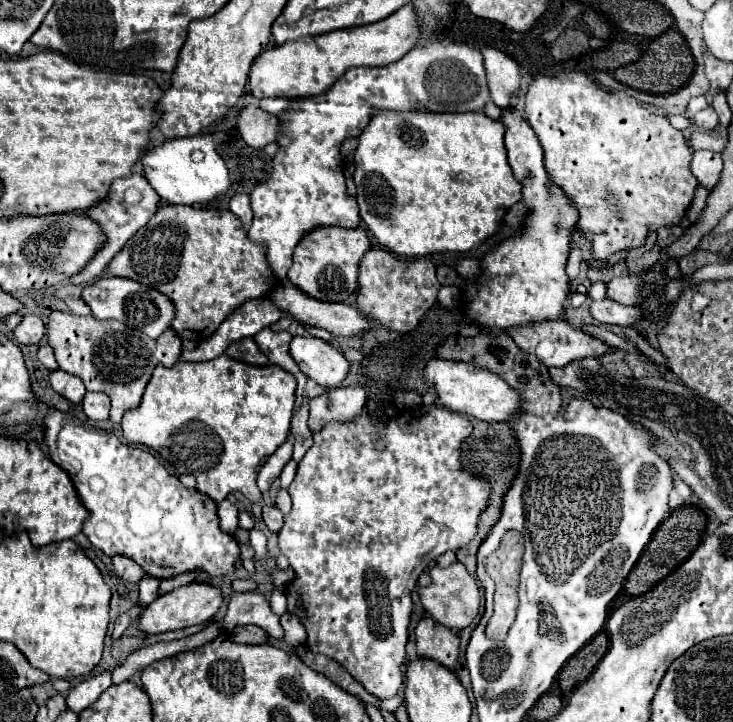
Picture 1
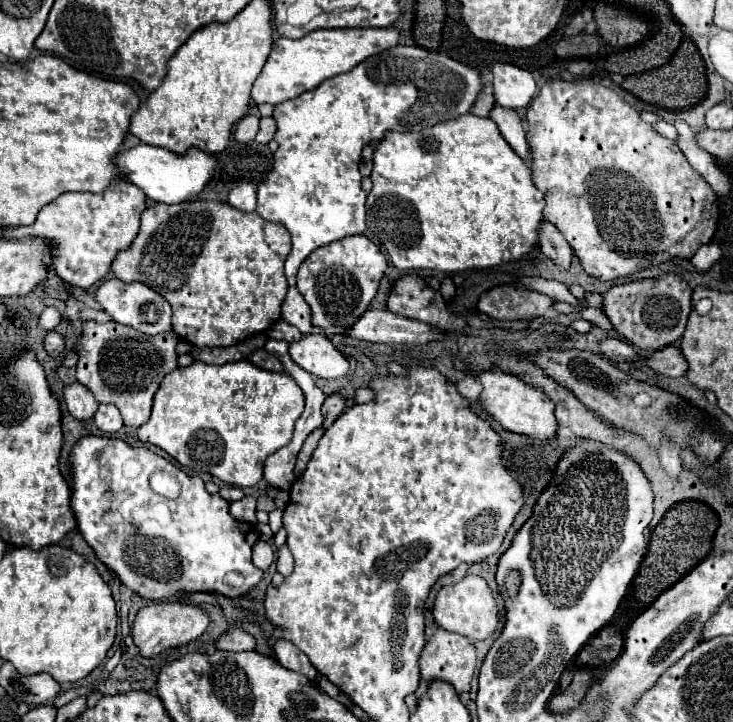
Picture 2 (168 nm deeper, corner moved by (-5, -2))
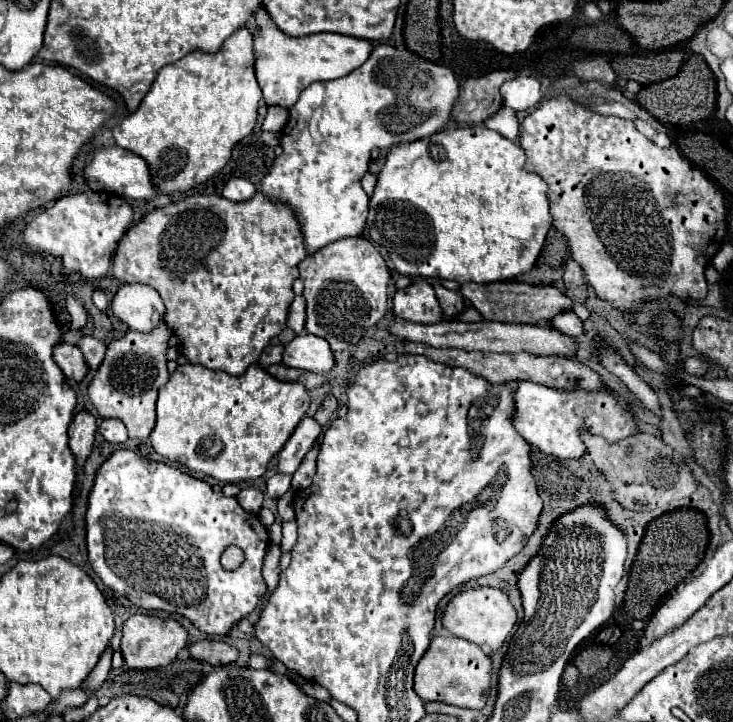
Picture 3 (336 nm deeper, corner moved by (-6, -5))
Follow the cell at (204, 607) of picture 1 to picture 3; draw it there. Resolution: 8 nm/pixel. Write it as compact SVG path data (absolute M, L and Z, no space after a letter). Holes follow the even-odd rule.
M134 614L124 622L120 650L128 668L148 670L148 668L160 668L160 666L172 664L178 652L186 648L186 642L188 642L188 632L180 622L172 618L150 616L150 614Z

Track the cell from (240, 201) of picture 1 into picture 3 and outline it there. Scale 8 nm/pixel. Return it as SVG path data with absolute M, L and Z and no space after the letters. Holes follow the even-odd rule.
M230 178L222 190L222 196L232 202L244 202L244 200L250 200L254 192L256 192L254 184L248 182L246 178Z

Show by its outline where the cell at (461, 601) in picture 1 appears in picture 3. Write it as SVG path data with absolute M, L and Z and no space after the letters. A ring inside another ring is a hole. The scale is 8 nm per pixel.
M486 586L456 594L450 600L450 604L446 606L446 612L442 616L442 624L450 634L464 638L472 644L480 644L480 648L484 648L486 652L496 652L504 644L504 640L512 632L516 620L518 620L518 614L516 614L510 598L502 590L486 588Z

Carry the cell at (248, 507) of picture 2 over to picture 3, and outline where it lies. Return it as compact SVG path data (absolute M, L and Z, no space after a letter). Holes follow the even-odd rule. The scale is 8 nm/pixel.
M252 486L242 488L240 494L238 494L238 502L240 502L240 506L244 506L246 510L250 510L250 512L254 512L254 514L260 512L260 508L262 508L262 500L264 500L262 490L252 488Z

